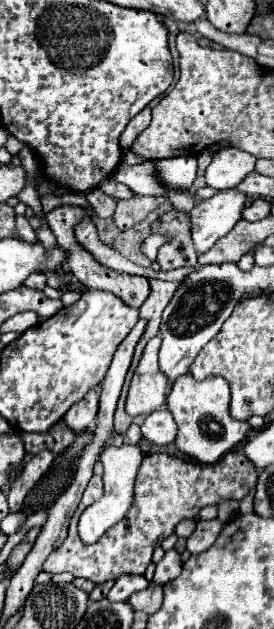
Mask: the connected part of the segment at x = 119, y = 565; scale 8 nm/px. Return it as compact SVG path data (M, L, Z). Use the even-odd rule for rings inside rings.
M227 452L215 464L199 464L187 462L169 454L149 454L145 456L139 474L137 474L137 498L125 520L117 522L109 528L95 544L81 542L77 534L77 520L81 512L91 506L103 492L103 484L99 476L89 480L89 486L83 494L81 504L77 506L69 534L59 548L55 548L45 564L43 572L57 574L57 572L71 572L73 576L81 576L91 580L93 584L103 584L107 580L115 580L121 574L143 574L145 568L151 564L153 550L175 532L175 526L185 518L195 518L201 508L209 504L219 504L221 500L241 500L249 488L257 482L257 470L249 460L245 460L243 452ZM251 476L251 486L249 486Z

